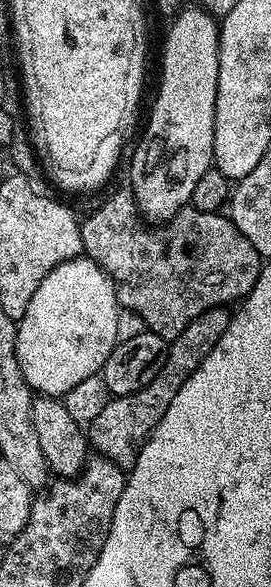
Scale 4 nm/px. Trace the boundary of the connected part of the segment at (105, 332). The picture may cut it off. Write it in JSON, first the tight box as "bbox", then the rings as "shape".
{"bbox":[17,256,119,398],"shape":[[[78,256],[54,268],[35,288],[27,312],[17,322],[17,359],[30,390],[41,396],[61,398],[87,377],[100,375],[107,356],[117,347],[116,318],[119,307],[113,281],[84,256]]]}

